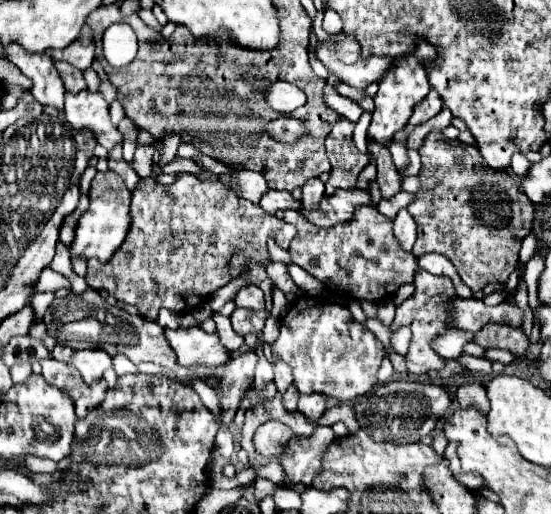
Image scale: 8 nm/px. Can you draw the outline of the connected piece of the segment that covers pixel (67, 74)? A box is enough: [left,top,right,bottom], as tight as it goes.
[55,62,87,92]

